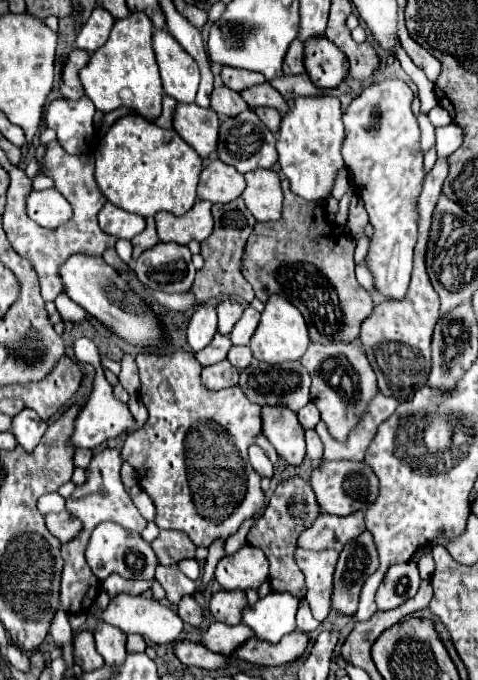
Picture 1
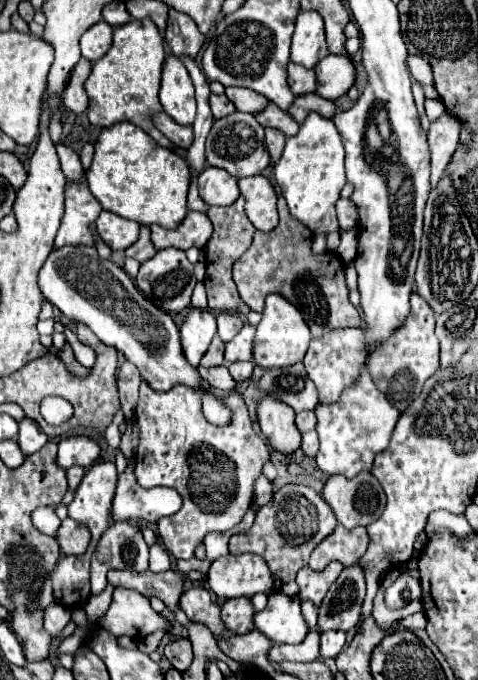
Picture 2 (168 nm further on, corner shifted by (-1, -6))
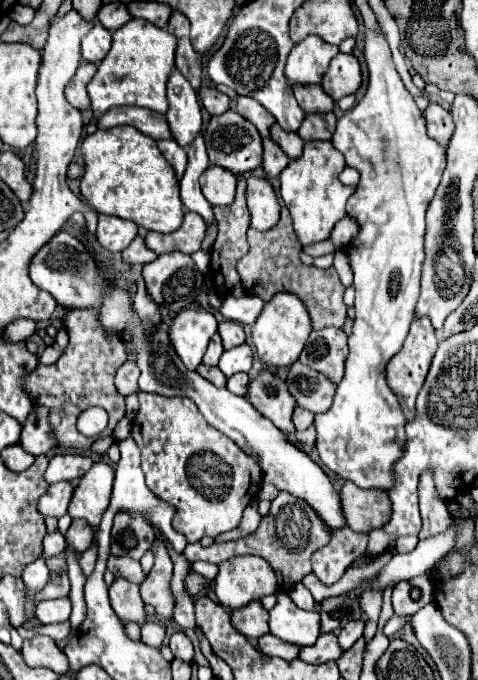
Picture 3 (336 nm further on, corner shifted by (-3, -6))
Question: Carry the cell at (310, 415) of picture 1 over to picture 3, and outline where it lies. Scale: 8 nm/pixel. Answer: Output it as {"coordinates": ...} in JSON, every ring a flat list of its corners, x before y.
{"coordinates":[[300,407,294,409,294,425,296,425,298,431,308,429,312,423,314,423,314,413,304,411,304,409,300,409]]}

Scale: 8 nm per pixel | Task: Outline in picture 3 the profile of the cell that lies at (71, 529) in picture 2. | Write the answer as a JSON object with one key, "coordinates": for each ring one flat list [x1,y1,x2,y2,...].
{"coordinates":[[72,521,72,525,68,527,66,533,66,543,76,551,76,553,84,553,94,541,94,531,92,527,88,527,88,523,84,521]]}

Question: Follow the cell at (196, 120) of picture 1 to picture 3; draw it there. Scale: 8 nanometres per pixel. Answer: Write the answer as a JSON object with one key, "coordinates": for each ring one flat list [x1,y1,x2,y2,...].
{"coordinates":[[128,105,112,107,98,121,100,129,110,129,116,125,132,125,138,131,142,131,144,135,150,135,152,139,172,137,166,117,162,113,156,113,156,111,144,109,144,107,128,107]]}

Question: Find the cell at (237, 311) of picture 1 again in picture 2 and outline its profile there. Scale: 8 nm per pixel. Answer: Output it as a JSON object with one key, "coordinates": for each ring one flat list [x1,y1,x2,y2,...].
{"coordinates":[[220,313,218,315,218,335,222,341,230,341,240,329,244,321,236,313]]}

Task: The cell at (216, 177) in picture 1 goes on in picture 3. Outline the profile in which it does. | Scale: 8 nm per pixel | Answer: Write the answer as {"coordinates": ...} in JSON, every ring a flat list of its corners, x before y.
{"coordinates":[[208,167,208,171,204,171,204,175,200,177,204,197,208,199,210,205,232,203,236,193,236,181,238,181,236,175,222,167]]}

